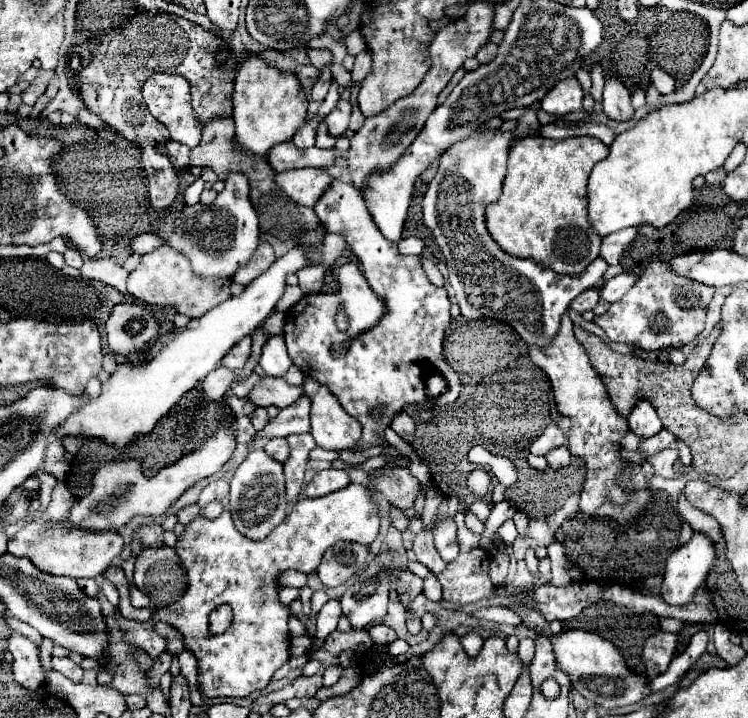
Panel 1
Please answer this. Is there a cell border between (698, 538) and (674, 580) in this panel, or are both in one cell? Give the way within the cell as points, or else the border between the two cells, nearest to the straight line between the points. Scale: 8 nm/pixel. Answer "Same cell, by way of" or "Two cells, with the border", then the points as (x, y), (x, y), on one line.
Same cell, by way of (691, 562), (673, 575)

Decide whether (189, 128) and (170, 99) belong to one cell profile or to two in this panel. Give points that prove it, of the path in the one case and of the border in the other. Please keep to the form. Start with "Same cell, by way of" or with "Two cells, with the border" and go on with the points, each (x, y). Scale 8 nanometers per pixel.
Same cell, by way of (184, 113)

